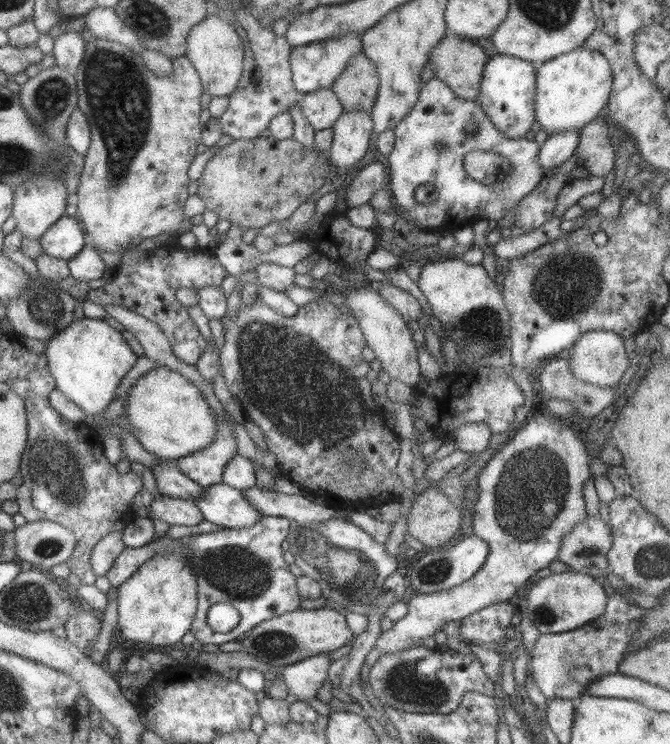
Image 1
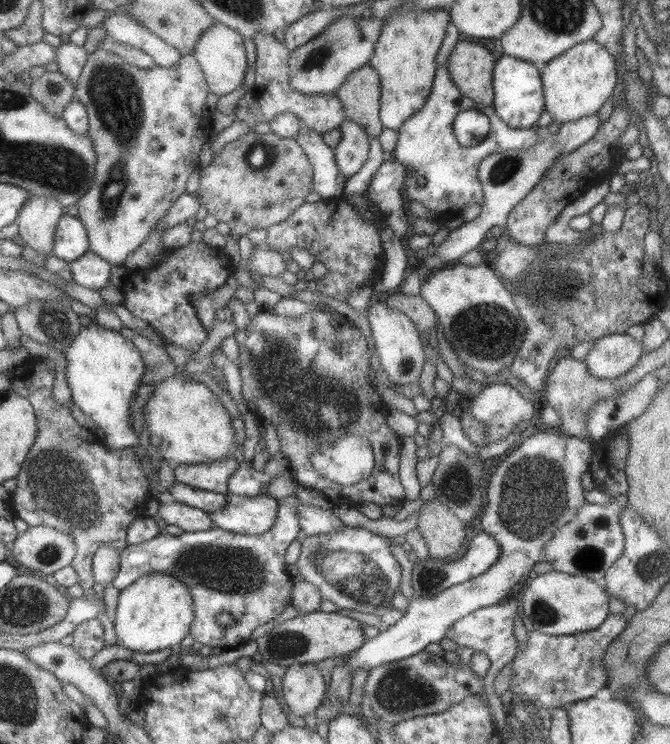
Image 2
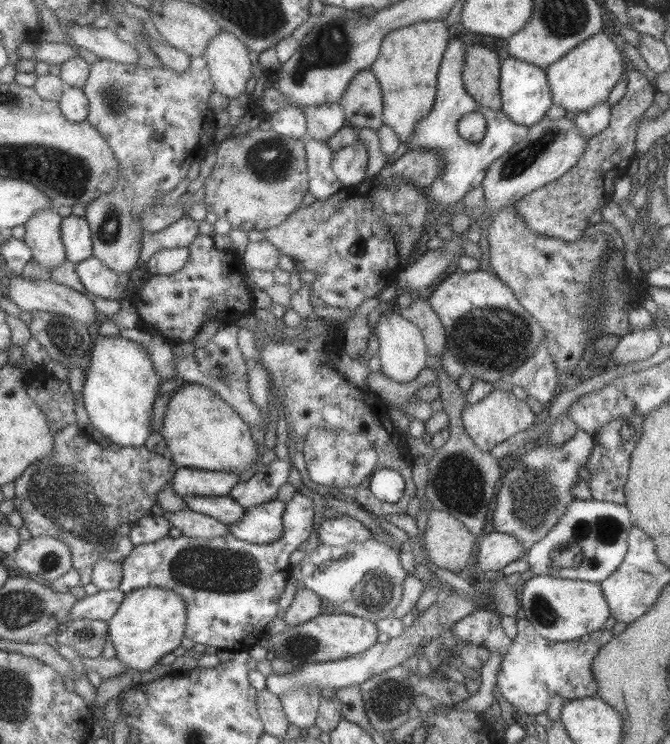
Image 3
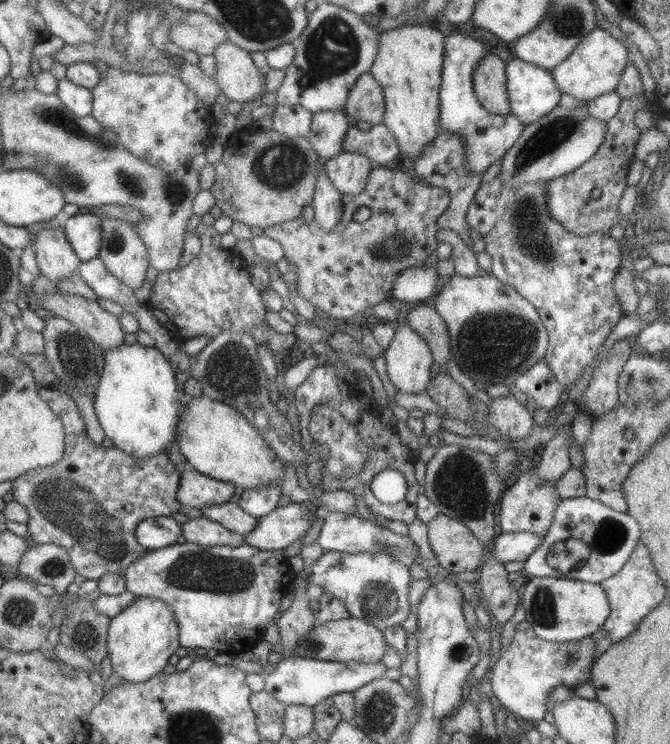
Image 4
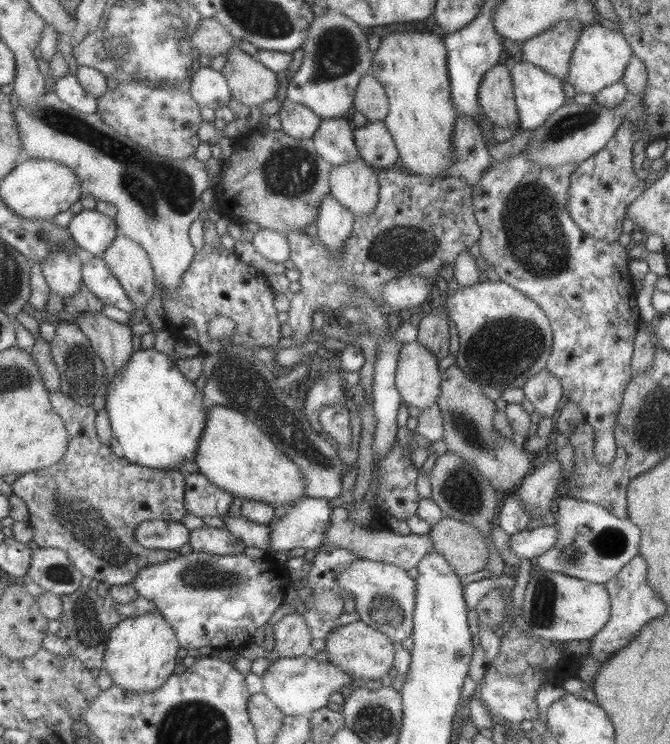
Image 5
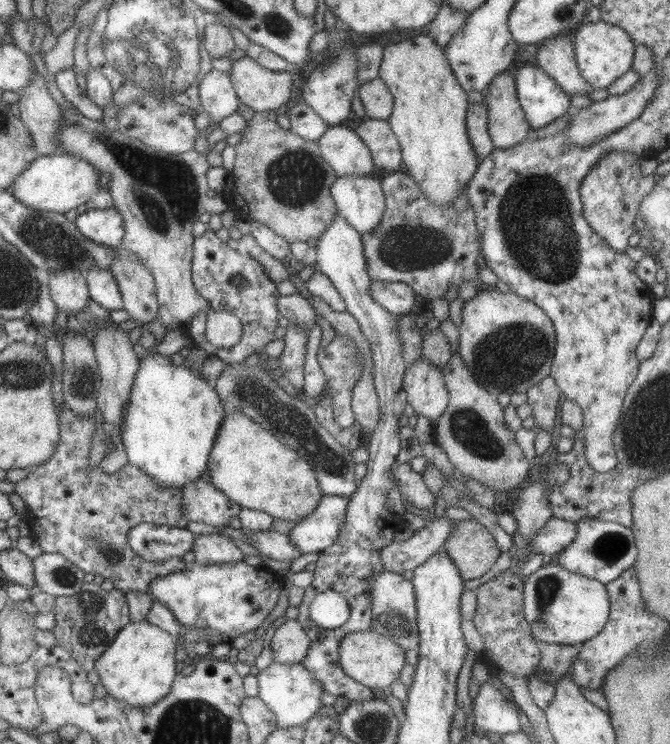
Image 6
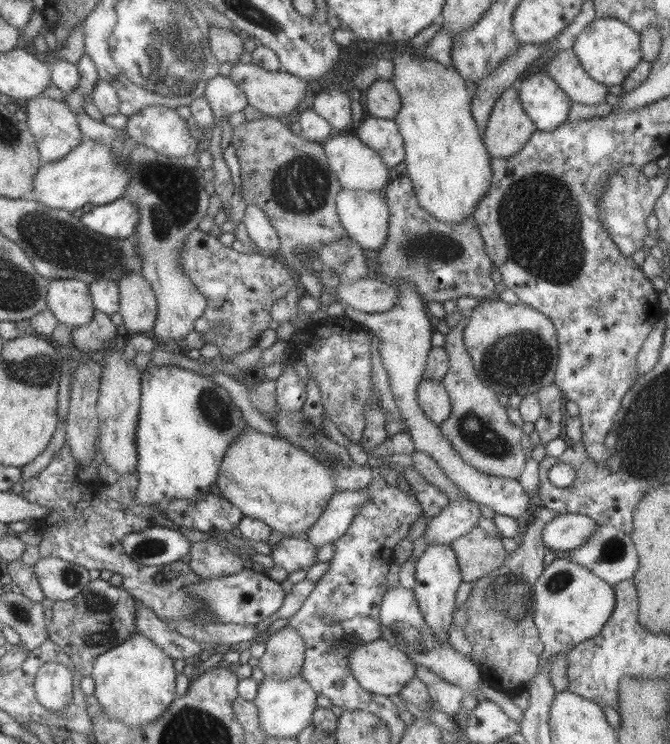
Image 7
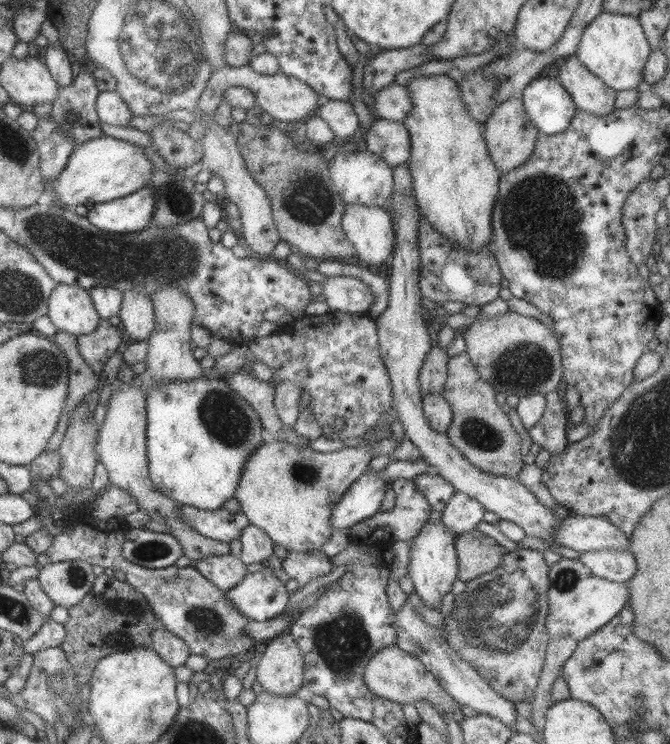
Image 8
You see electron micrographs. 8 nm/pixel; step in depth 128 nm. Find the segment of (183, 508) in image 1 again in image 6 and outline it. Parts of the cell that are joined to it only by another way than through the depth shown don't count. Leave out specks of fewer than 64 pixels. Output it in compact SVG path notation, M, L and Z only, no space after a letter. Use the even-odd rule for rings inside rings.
M221 532L200 534L194 538L191 548L197 565L208 566L219 563L237 563L244 555L239 548Z

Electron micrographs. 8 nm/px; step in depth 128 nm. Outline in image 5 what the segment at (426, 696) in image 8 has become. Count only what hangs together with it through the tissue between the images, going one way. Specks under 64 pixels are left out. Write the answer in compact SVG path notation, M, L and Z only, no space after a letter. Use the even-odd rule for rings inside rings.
M359 620L345 625L337 626L329 634L325 634L323 651L327 653L327 660L349 674L353 680L379 680L387 674L393 664L392 640L383 633L367 626Z

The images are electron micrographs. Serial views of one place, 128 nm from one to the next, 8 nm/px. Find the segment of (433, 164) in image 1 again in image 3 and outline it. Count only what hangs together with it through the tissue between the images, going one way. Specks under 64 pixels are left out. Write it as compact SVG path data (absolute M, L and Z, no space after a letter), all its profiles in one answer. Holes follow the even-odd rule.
M451 37L442 56L436 77L438 92L435 94L433 106L425 118L415 122L413 136L409 142L405 142L405 145L407 150L425 147L425 149L435 149L441 155L443 166L441 166L439 176L423 190L433 206L443 204L447 209L453 209L460 206L465 192L469 192L481 184L487 166L527 135L528 127L515 124L503 112L482 107L465 91L460 77L463 69L463 56L465 56L465 45L461 39ZM467 112L479 112L487 122L483 137L477 141L467 141L457 133L457 122Z

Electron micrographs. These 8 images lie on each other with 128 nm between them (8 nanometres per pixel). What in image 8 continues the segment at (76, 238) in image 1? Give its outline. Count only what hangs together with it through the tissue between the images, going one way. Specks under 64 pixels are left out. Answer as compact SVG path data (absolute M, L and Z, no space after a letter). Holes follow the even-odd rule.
M143 187L118 199L94 203L85 218L101 231L131 233L150 226L153 210L155 210L153 189Z

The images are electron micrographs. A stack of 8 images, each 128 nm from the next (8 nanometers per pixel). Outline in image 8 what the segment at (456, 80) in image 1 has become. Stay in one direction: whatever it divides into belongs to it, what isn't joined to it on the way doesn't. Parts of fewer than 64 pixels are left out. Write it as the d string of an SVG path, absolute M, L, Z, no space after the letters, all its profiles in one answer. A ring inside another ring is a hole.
M517 98L499 102L484 123L484 141L487 152L500 174L515 170L533 154L533 146L535 146L535 140L539 134L535 125L529 120L522 100L517 100Z

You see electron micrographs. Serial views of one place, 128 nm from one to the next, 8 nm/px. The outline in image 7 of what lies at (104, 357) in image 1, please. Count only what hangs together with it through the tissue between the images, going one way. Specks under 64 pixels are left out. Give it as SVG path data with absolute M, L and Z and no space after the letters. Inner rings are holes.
M149 364L140 374L140 387L138 484L132 504L160 505L164 511L171 500L201 499L211 493L227 448L249 428L227 391L178 365Z

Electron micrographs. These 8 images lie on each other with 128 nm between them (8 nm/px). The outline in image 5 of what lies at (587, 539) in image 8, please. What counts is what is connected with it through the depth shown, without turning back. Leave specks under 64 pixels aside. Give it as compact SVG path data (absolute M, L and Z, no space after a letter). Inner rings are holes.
M553 523L510 535L507 543L517 557L533 561L551 549L552 544L555 544L555 538L557 538L557 529Z

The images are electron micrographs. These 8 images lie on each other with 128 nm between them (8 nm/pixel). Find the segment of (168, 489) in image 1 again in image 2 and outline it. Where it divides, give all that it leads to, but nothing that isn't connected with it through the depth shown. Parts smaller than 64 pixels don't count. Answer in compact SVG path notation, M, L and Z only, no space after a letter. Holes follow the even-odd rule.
M173 482L168 492L176 502L206 513L219 511L227 505L227 498L223 494L199 491L177 482Z

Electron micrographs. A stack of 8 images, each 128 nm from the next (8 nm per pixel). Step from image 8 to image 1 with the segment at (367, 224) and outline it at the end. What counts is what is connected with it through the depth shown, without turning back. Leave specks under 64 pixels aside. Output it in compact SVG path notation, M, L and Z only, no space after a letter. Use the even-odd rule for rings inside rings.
M367 110L341 112L331 126L333 142L327 150L333 165L338 168L351 168L359 162L369 148L372 126L370 112Z

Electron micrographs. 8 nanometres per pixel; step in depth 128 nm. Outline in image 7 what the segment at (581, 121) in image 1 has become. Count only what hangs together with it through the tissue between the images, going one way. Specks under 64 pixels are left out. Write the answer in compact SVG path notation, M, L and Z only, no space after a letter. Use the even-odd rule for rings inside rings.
M595 18L577 36L572 51L587 75L605 87L621 85L633 67L641 61L640 36L631 27L613 18Z

